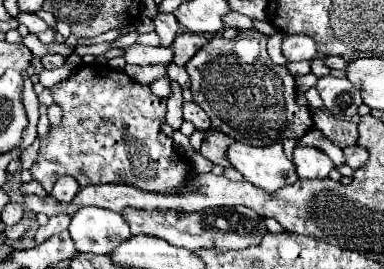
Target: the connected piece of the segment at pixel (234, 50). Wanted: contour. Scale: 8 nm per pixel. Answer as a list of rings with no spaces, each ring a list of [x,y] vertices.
[[[256,29],[240,31],[236,39],[228,41],[220,35],[214,35],[188,63],[186,71],[192,81],[192,93],[194,101],[208,113],[212,119],[212,127],[234,137],[236,141],[242,141],[246,145],[272,145],[286,137],[300,139],[310,127],[312,127],[312,115],[308,107],[296,105],[296,85],[294,77],[288,73],[286,67],[280,67],[272,63],[272,59],[266,53],[266,41],[268,37],[258,33]]]

